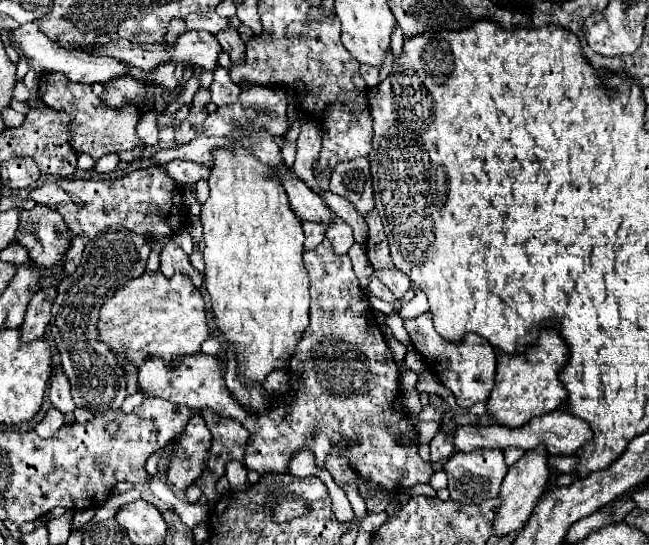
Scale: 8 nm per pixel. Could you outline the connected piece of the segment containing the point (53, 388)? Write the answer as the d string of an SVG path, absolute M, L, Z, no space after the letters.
M55 372L51 376L51 386L49 386L49 400L51 404L61 410L63 414L65 412L71 412L75 410L75 402L71 398L71 390L69 390L69 380L63 372Z

